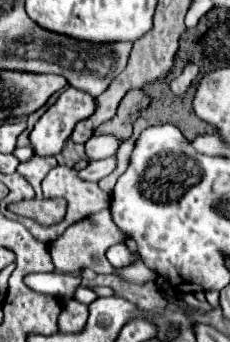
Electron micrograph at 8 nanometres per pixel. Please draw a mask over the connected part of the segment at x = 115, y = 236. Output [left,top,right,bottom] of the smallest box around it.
[50,209,156,284]

